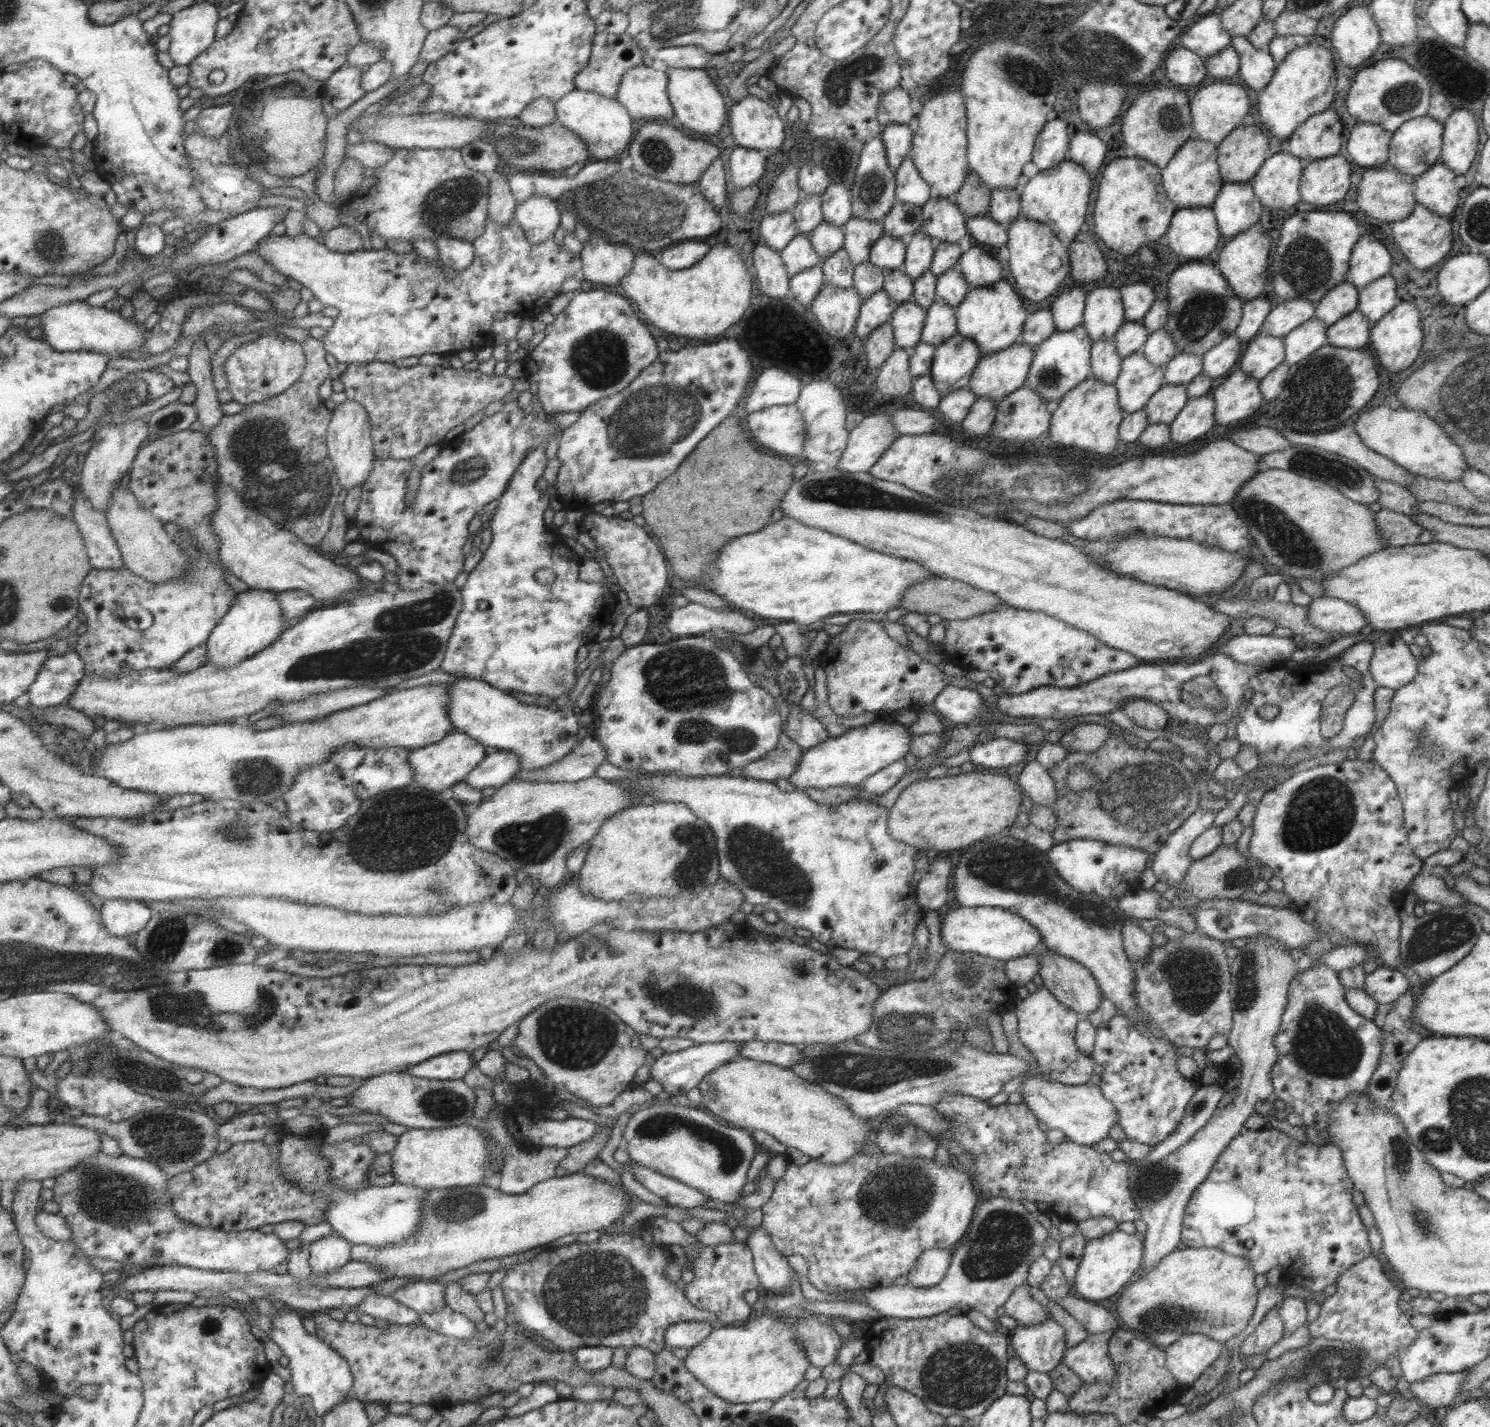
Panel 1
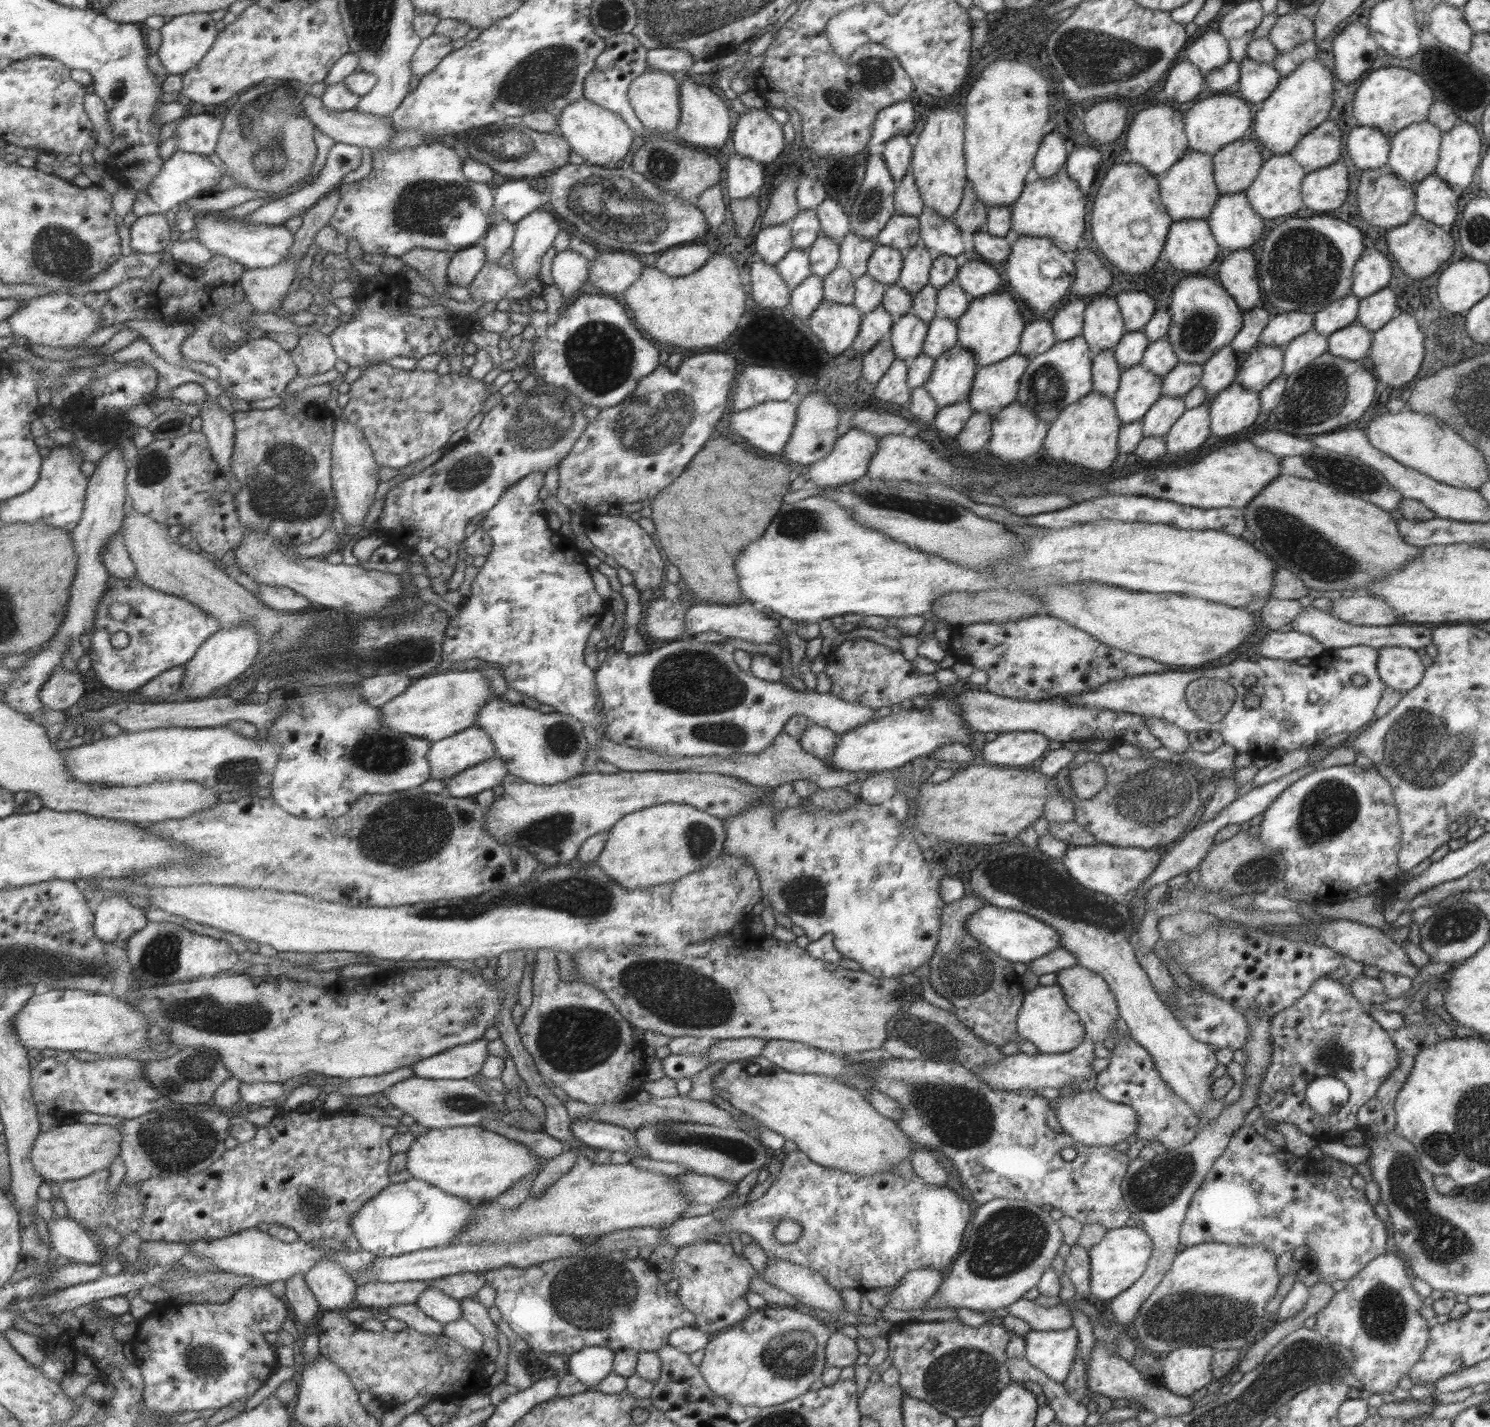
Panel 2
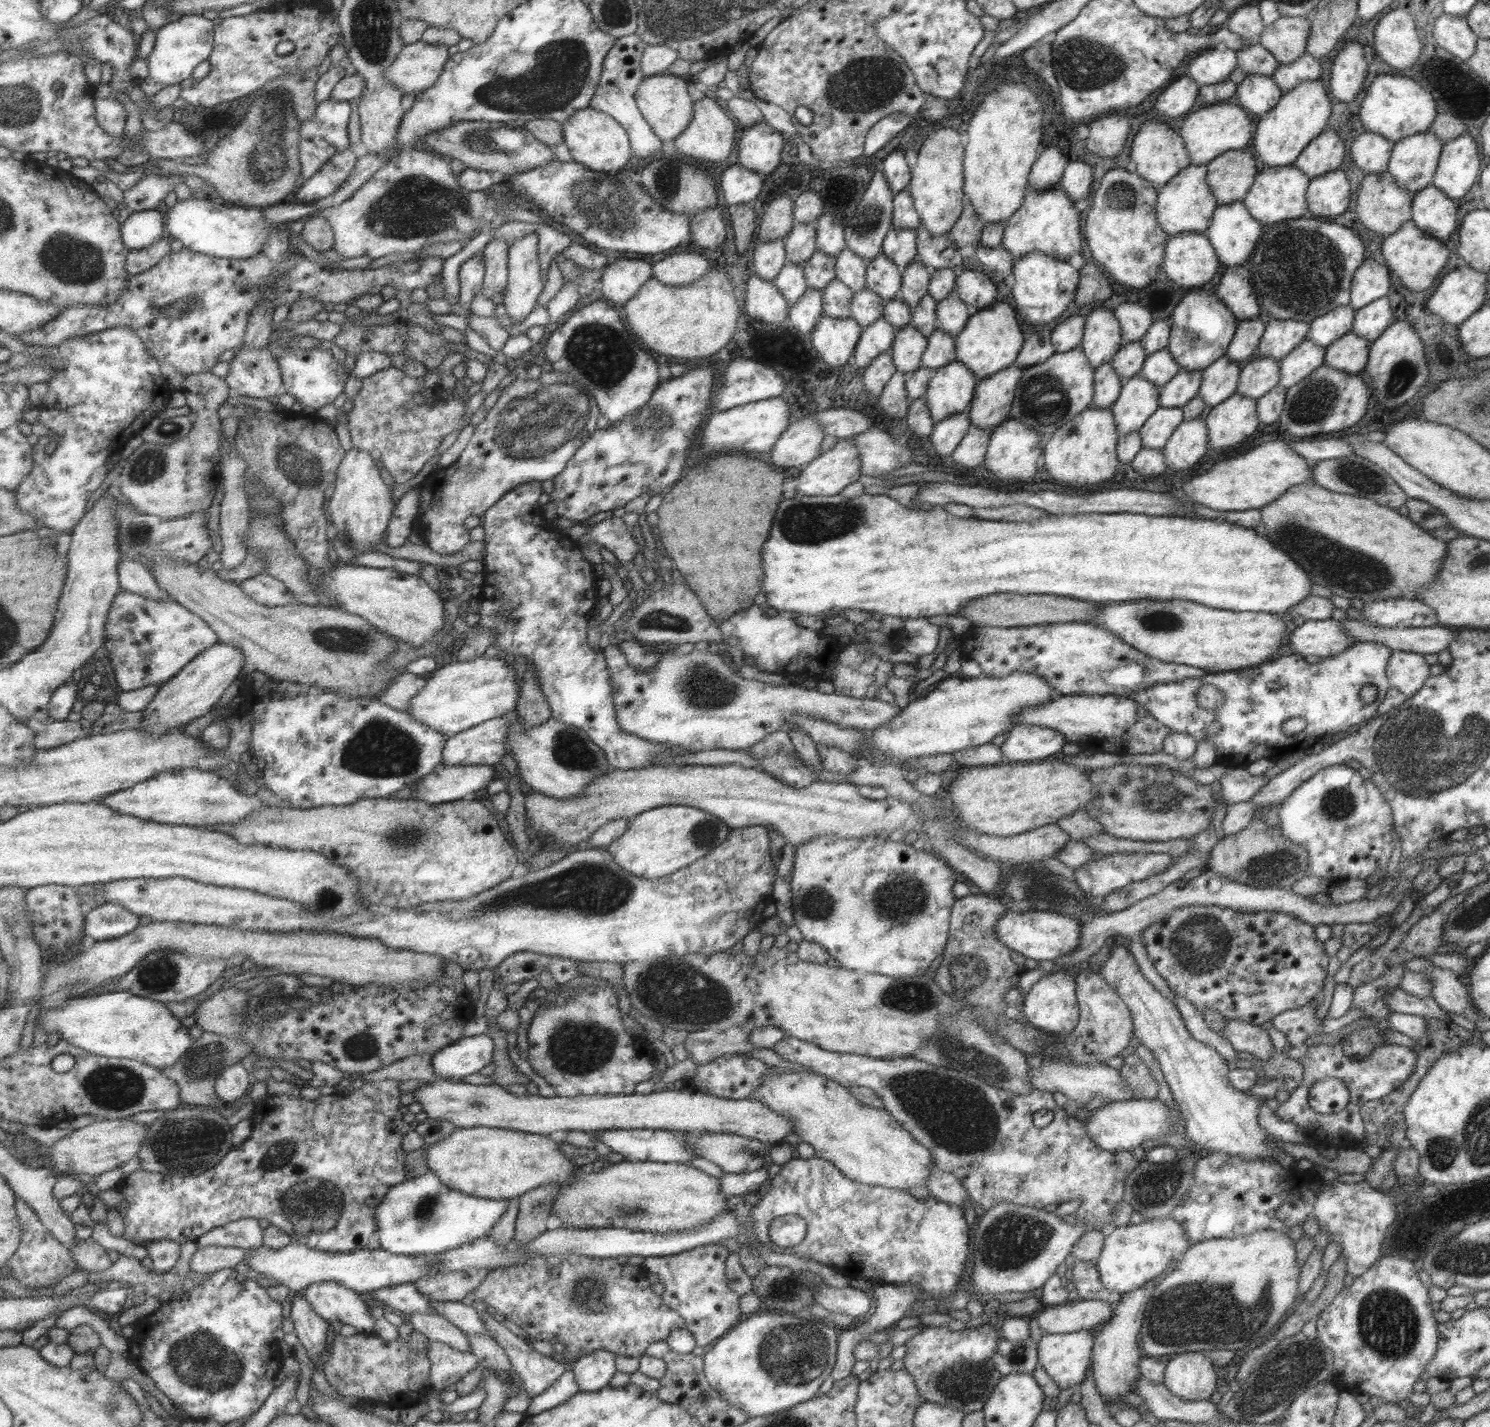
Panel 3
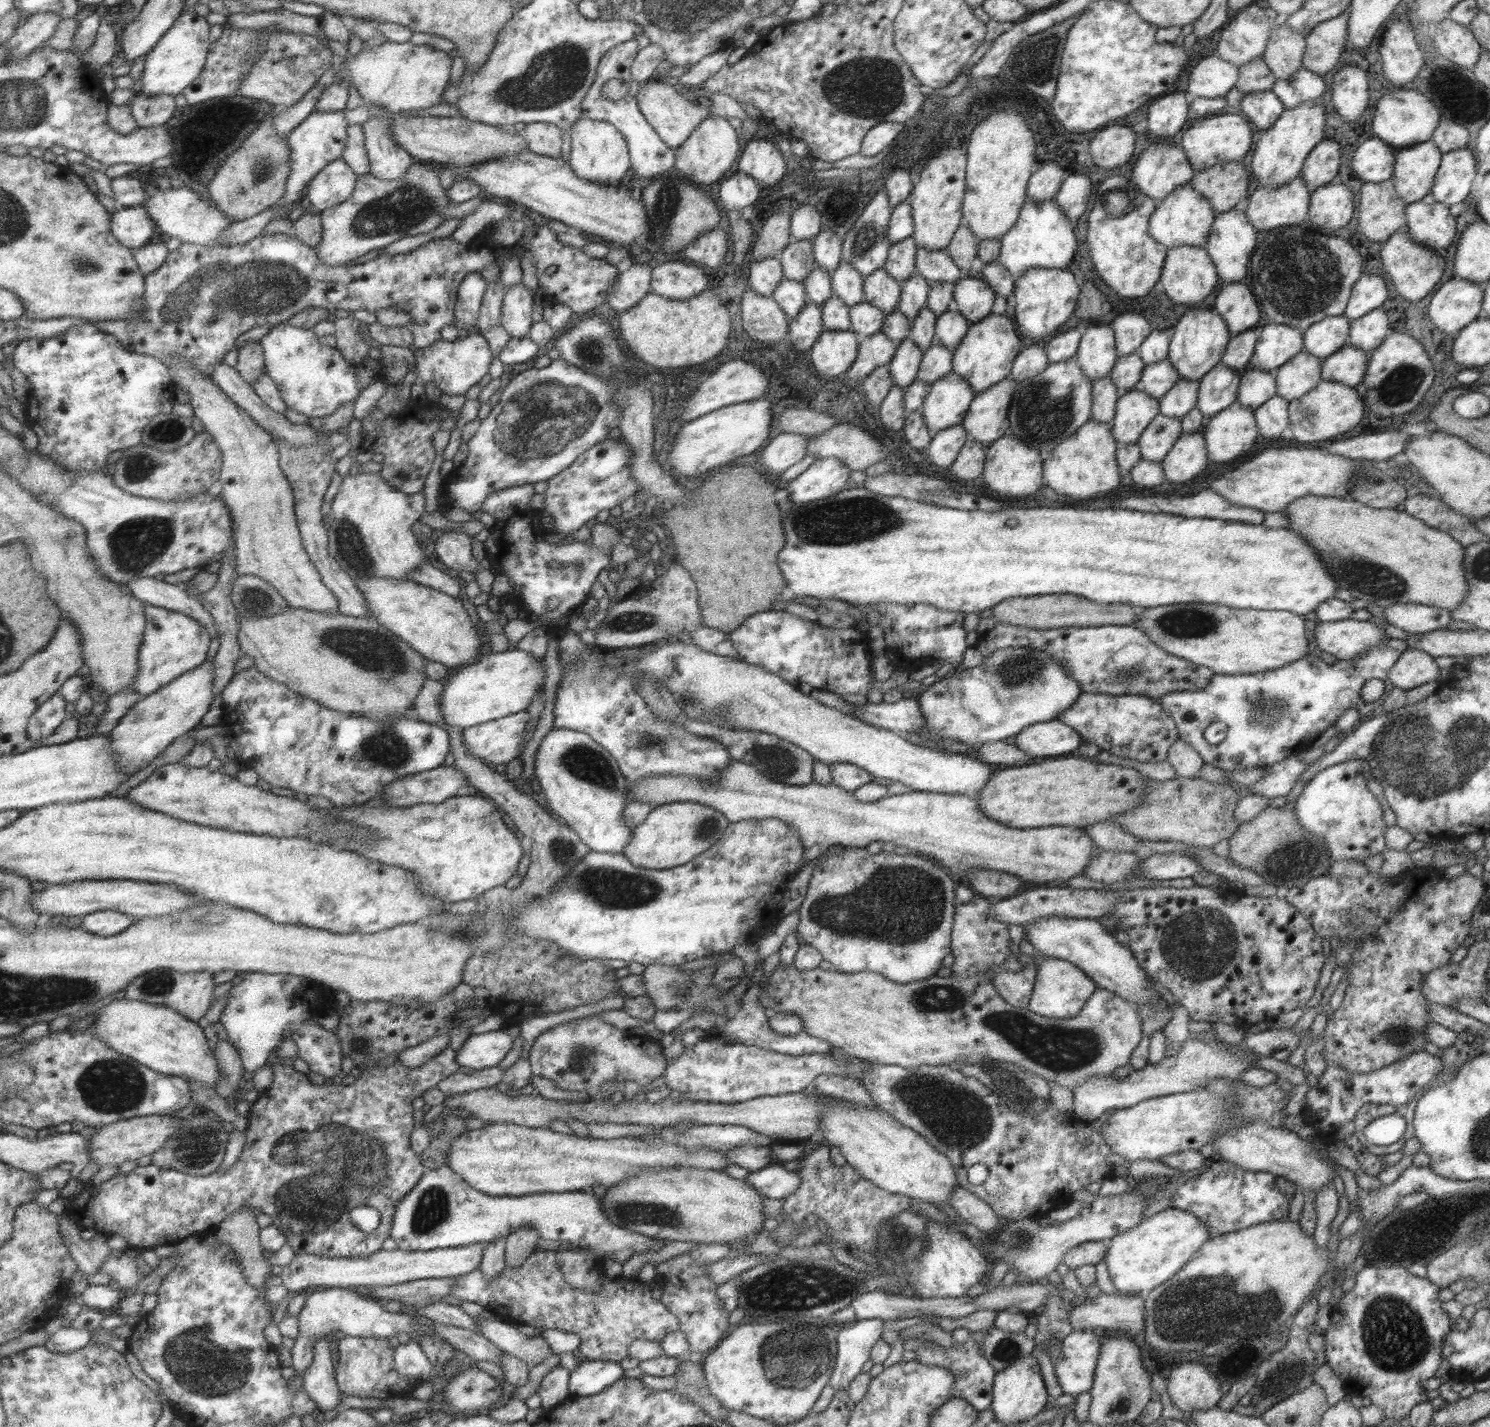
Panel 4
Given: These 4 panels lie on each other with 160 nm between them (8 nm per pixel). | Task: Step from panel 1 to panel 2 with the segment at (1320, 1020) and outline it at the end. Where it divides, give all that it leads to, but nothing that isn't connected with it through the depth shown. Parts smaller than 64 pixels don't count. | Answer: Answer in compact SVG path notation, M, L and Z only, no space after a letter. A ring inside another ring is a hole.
M1323 976L1315 979L1307 992L1300 996L1287 1008L1271 1017L1270 1037L1272 1038L1272 1053L1266 1074L1258 1088L1257 1106L1262 1110L1261 1116L1269 1126L1272 1120L1278 1123L1293 1124L1319 1141L1324 1138L1340 1136L1347 1130L1357 1129L1356 1114L1358 1108L1366 1103L1377 1090L1385 1077L1396 1067L1396 1048L1390 1039L1390 1032L1381 1028L1365 1012L1361 1004L1341 981ZM1321 1076L1333 1076L1342 1080L1349 1089L1348 1099L1337 1112L1317 1114L1306 1101L1305 1091L1313 1079Z

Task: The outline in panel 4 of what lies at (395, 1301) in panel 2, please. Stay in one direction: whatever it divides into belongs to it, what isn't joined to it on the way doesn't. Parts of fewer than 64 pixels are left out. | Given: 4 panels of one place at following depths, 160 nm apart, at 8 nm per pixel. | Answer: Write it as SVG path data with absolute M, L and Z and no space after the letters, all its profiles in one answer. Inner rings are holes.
M437 1302L431 1306L415 1307L416 1314L425 1316L433 1323L456 1326L478 1332L478 1324L474 1317L468 1316L459 1306L451 1306L445 1302Z

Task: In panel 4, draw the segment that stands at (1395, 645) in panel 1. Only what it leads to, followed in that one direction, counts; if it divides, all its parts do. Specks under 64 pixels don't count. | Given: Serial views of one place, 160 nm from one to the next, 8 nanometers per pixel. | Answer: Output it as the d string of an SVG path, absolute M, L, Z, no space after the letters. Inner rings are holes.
M1406 648L1393 663L1388 672L1388 681L1397 688L1407 691L1430 680L1437 681L1439 669L1434 657L1426 652Z

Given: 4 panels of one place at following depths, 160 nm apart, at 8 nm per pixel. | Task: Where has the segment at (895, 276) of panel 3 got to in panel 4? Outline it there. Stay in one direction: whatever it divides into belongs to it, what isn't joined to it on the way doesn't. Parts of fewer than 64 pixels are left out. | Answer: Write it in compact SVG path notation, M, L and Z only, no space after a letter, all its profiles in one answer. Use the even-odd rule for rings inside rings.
M883 268L871 272L863 279L865 301L880 308L884 314L895 311L900 300L900 284L895 282Z

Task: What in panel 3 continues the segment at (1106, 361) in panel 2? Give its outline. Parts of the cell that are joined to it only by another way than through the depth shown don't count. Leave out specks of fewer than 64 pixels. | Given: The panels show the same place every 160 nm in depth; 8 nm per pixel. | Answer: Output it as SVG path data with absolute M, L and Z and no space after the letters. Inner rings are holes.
M1110 363L1094 368L1092 406L1101 410L1110 409L1120 393L1123 381Z

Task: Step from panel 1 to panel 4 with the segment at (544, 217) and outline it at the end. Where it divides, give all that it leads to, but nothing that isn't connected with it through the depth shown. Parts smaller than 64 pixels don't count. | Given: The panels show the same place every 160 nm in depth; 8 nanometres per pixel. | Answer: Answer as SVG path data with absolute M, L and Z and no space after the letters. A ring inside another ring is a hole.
M519 282L505 290L500 308L500 326L509 338L525 338L531 328L531 313L538 293L533 293Z

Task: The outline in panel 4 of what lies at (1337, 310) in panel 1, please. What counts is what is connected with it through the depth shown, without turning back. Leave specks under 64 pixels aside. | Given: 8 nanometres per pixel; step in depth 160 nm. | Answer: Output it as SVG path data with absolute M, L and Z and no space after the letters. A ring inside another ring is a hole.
M1330 316L1311 324L1302 334L1303 347L1313 356L1329 356L1343 346L1349 345L1349 319L1345 316Z

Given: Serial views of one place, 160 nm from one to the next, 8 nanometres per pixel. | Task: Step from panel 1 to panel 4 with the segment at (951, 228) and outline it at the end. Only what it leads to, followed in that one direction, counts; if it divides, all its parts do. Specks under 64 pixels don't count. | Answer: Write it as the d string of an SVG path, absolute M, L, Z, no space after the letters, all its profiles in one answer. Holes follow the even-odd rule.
M918 248L915 254L915 273L932 282L957 282L962 272L947 256L945 249Z

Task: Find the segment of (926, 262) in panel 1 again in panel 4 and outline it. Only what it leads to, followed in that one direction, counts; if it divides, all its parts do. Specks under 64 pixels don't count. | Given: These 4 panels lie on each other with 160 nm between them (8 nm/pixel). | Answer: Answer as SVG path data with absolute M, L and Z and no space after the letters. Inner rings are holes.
M914 273L900 284L900 300L895 310L899 311L911 322L918 310L926 304L930 281Z

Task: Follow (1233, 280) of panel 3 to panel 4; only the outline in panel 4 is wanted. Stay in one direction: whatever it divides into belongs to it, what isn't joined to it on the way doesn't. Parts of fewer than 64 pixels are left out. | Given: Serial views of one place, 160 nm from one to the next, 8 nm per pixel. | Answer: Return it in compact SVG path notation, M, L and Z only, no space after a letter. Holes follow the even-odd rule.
M1241 282L1223 284L1215 294L1212 308L1225 322L1230 337L1255 327L1261 316L1251 290Z

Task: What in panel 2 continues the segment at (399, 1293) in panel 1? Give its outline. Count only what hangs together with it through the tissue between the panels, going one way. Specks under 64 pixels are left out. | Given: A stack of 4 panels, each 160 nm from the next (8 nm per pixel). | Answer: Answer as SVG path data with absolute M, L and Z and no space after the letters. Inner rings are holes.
M425 1288L419 1294L419 1298L415 1300L414 1306L429 1318L441 1324L461 1317L459 1301L449 1298L449 1296L435 1290L435 1288Z

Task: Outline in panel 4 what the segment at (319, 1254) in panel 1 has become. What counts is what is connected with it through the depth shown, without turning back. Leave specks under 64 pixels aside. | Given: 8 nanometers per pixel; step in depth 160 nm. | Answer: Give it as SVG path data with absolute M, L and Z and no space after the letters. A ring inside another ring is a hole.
M327 1287L310 1289L309 1296L305 1298L305 1304L301 1307L298 1317L298 1337L289 1351L291 1355L290 1367L295 1375L288 1379L288 1386L292 1390L298 1390L302 1386L302 1374L309 1369L312 1358L315 1355L312 1344L316 1338L323 1337L329 1332L338 1335L354 1336L357 1338L384 1338L395 1336L396 1333L405 1332L411 1337L417 1329L413 1317L409 1317L405 1311L391 1313L385 1311L382 1302L369 1299L357 1289Z

